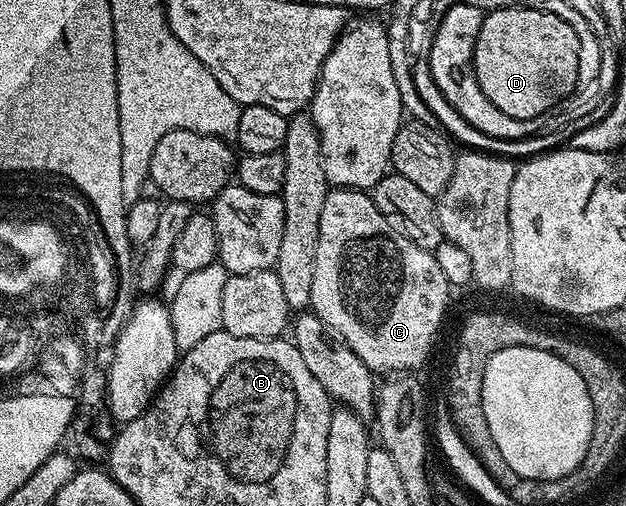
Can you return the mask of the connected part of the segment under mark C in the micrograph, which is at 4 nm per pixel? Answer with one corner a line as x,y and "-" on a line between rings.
335,188
328,191
325,207
321,209
317,258
313,262
313,294
311,295
310,311
315,312
317,318
321,318
321,322
325,322
325,326
329,326
332,332
342,338
349,346
349,350
353,350
353,354
357,354
357,358
361,358
361,362
365,362
365,366
369,366
369,370
373,374
380,374
379,372
407,374
415,370
411,368
419,368
426,362
427,355
430,354
431,347
435,344
435,335
438,334
439,327
443,324
443,315
447,312
447,303
451,300
451,292
453,292
453,286
445,278
445,274
441,274
441,266
437,266
435,253
421,250
421,246
417,246
413,242
409,242
409,238
397,234
397,230
393,230
393,226
389,226
389,222
385,222
385,214
381,214
381,210
377,210
375,199
371,195
366,191
353,188

